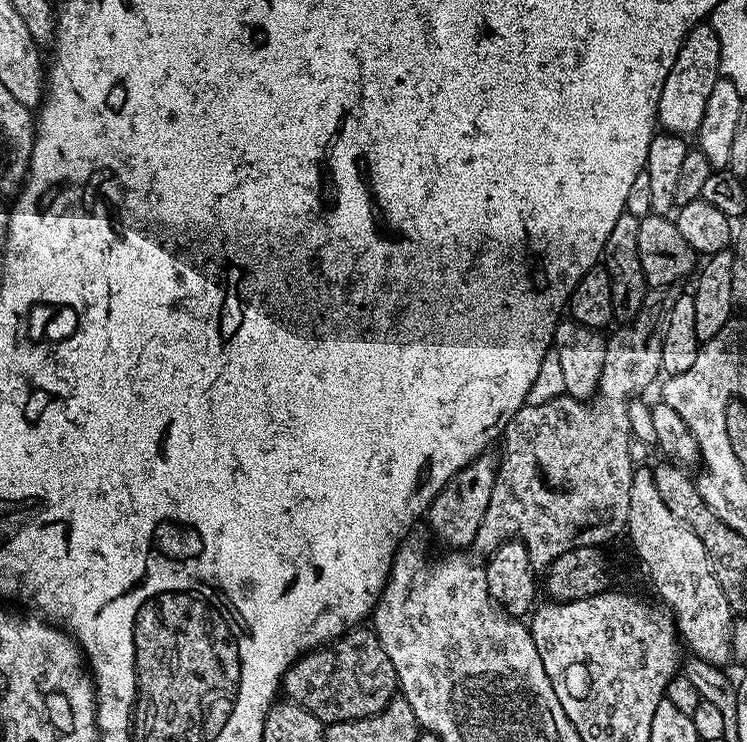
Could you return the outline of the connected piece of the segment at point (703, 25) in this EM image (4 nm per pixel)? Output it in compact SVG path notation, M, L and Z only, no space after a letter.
M701 22L688 31L678 58L662 86L658 124L665 133L695 134L700 129L702 114L706 114L706 98L714 90L714 82L720 76L720 43L711 23Z

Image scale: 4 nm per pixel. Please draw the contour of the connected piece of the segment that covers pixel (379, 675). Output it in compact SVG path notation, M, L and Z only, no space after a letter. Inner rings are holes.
M352 626L344 635L305 652L284 671L282 692L325 725L361 720L378 714L397 695L396 671L382 650L376 633L368 626Z

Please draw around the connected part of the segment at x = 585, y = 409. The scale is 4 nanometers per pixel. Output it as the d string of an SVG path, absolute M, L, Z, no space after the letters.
M652 286L649 287L643 306L638 310L635 317L630 322L619 325L616 333L609 335L606 340L606 362L602 362L602 376L596 387L597 393L588 400L576 400L567 394L558 398L550 398L550 402L542 402L542 406L530 406L525 403L523 408L519 408L510 418L510 422L504 428L502 445L504 444L505 456L498 460L496 477L494 478L494 488L490 493L490 506L486 506L486 514L482 518L482 526L478 526L476 535L475 551L491 554L500 544L510 539L518 539L524 544L529 552L529 562L536 570L547 569L549 564L554 562L562 554L566 554L571 548L591 548L593 546L604 546L611 536L616 536L625 531L628 526L628 515L630 514L630 486L632 485L632 474L634 463L632 464L632 446L634 439L630 428L629 415L627 414L627 404L629 400L637 399L656 380L656 375L662 372L662 342L666 338L666 322L670 310L674 306L678 292L672 286Z

